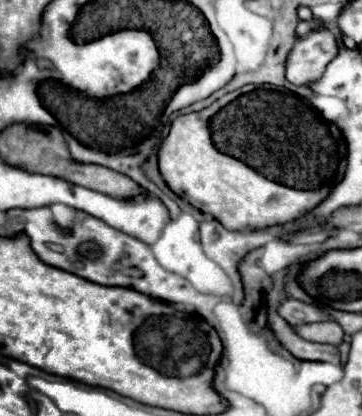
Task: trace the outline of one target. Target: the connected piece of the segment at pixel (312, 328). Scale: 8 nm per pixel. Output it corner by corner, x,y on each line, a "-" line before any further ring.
333,320
331,322
303,324
303,326
297,326
297,332
301,332
301,336
305,336
305,340
335,344
335,346
339,346
343,342
343,338
345,338
343,328

